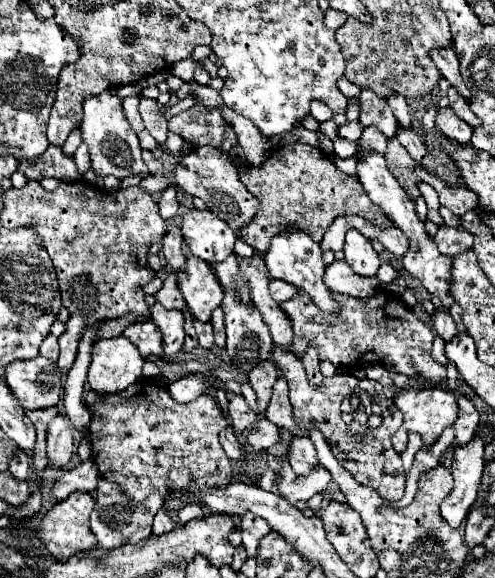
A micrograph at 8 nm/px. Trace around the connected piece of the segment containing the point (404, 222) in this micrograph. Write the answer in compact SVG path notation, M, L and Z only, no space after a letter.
M368 153L364 159L358 161L358 179L364 187L364 191L368 193L370 201L374 205L378 205L388 217L390 221L400 227L404 231L404 235L408 237L410 241L410 247L402 259L404 263L404 269L422 281L422 285L428 289L430 295L438 297L442 301L442 305L446 309L450 309L454 305L454 299L452 299L452 293L448 289L448 283L452 281L452 257L450 255L442 255L434 243L434 237L428 235L426 231L426 223L418 217L416 213L416 207L414 207L414 201L406 195L406 191L398 185L398 181L394 179L394 175L388 171L386 167L386 161L384 161L384 155L374 155L374 153Z

